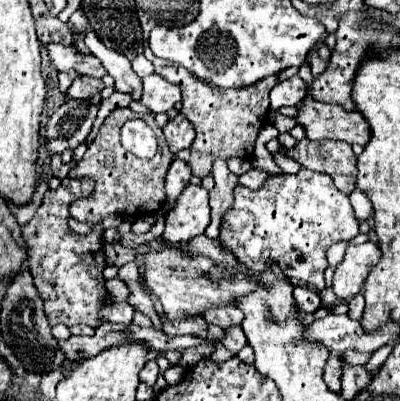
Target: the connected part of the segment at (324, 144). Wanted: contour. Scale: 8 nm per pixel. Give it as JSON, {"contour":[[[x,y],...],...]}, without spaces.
{"contour":[[[303,139],[295,147],[281,151],[295,159],[305,169],[325,171],[333,177],[339,191],[351,195],[355,191],[355,177],[357,177],[357,157],[349,143],[341,141],[309,141]]]}

